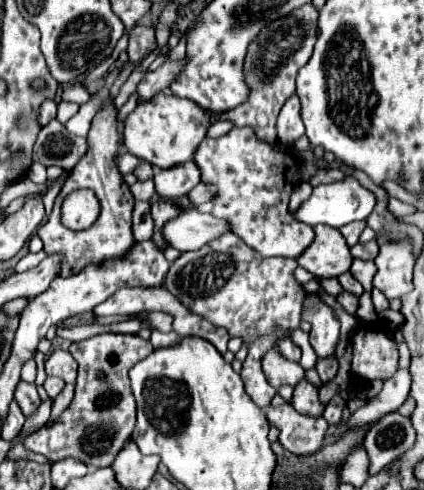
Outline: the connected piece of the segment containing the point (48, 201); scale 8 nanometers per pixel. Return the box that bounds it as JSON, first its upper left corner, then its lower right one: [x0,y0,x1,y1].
[43,170,67,217]

